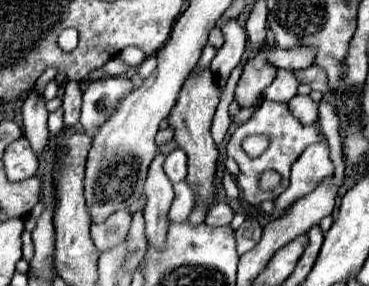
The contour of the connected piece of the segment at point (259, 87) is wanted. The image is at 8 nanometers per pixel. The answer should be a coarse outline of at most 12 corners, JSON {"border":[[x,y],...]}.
{"border":[[266,46],[244,66],[236,102],[246,108],[262,100],[276,78],[264,62]]}

